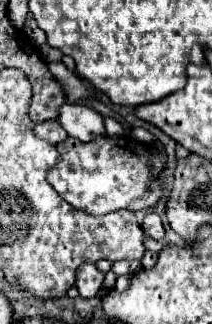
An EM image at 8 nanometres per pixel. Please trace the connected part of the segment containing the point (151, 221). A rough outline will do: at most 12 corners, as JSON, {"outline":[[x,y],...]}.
{"outline":[[147,214],[143,230],[155,240],[165,236],[161,218]]}

